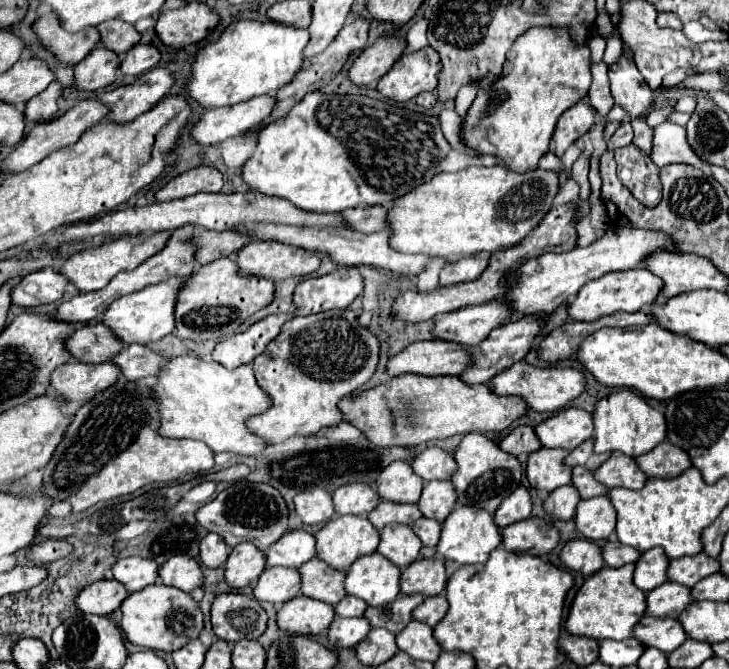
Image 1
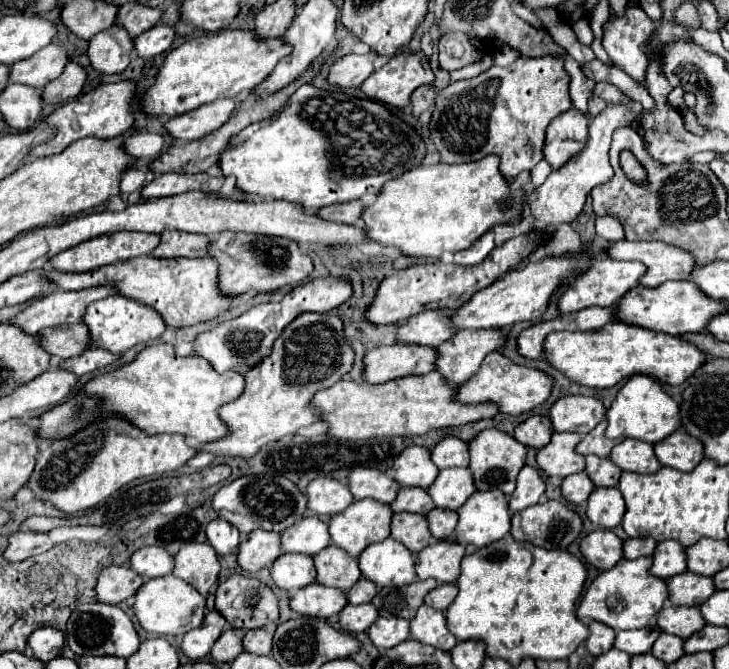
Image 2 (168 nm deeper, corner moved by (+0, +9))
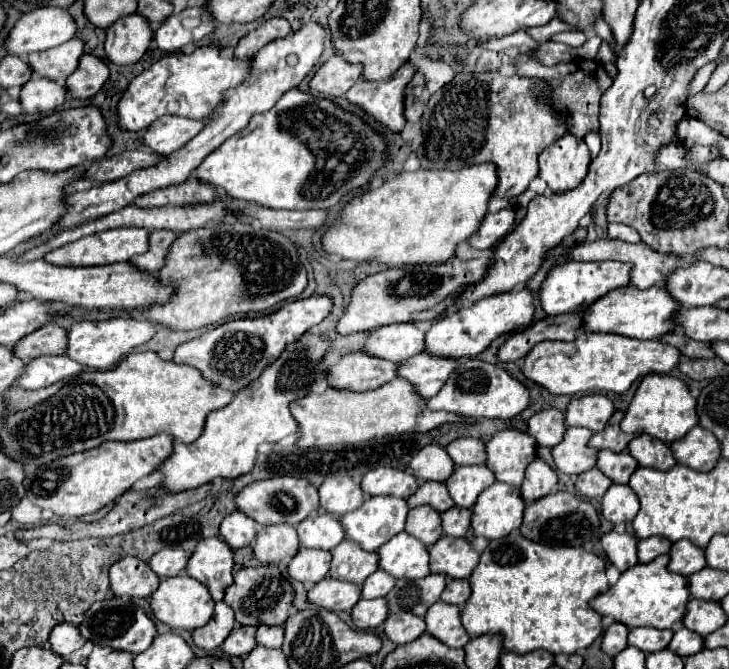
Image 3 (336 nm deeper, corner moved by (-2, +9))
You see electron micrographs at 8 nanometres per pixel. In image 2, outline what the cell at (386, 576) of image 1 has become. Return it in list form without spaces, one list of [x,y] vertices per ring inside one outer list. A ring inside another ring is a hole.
[[[387,537],[385,541],[369,545],[359,555],[361,575],[375,583],[377,587],[385,585],[409,585],[415,581],[413,553],[399,541]]]

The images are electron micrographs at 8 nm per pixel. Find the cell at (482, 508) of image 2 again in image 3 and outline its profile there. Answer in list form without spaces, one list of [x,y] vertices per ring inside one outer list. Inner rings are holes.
[[[493,483],[485,489],[471,517],[471,529],[475,535],[483,535],[487,539],[499,539],[509,535],[513,529],[521,527],[525,501],[519,493],[519,487],[507,483]]]

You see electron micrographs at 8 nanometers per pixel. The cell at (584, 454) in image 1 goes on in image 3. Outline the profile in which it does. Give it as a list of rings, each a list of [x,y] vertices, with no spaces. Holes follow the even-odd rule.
[[[615,411],[613,417],[609,419],[607,427],[605,427],[603,431],[595,433],[595,435],[591,437],[589,445],[595,447],[595,449],[611,449],[611,451],[615,451],[615,453],[625,451],[627,445],[629,445],[629,441],[633,439],[633,435],[625,435],[625,433],[619,429],[619,423],[621,423],[623,415],[625,415],[623,411]]]

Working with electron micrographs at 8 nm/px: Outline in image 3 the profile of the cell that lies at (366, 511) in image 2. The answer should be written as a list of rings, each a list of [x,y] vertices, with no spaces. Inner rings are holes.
[[[383,495],[369,497],[359,509],[341,517],[345,537],[367,551],[377,551],[405,529],[409,505],[405,499]]]

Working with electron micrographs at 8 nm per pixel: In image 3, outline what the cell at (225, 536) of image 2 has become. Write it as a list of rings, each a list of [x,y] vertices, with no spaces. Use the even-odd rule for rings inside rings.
[[[233,511],[221,523],[221,537],[229,543],[231,549],[239,549],[251,545],[251,541],[257,537],[257,529],[259,527],[251,517]]]

